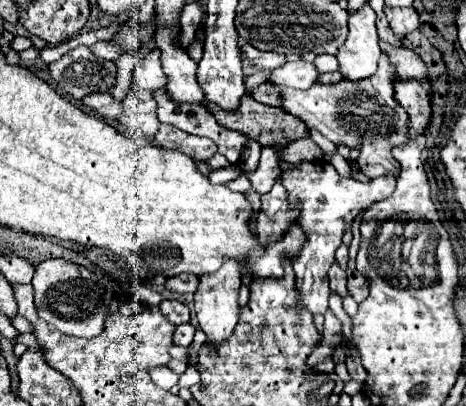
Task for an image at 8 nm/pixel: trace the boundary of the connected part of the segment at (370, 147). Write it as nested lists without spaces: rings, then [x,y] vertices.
[[[381,56],[377,72],[371,78],[359,82],[341,80],[333,86],[313,84],[309,90],[293,90],[279,86],[283,92],[283,108],[303,120],[309,128],[319,130],[327,140],[341,142],[349,148],[361,150],[357,164],[361,174],[367,178],[377,176],[397,176],[399,164],[391,158],[391,150],[403,142],[407,142],[407,114],[393,98],[395,84],[395,68],[389,64],[387,56]]]

